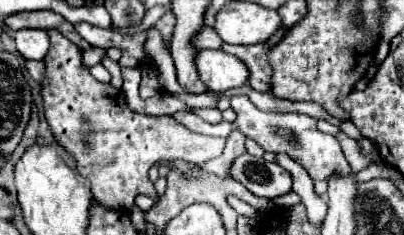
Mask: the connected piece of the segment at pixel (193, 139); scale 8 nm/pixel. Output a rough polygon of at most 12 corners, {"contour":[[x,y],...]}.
{"contour":[[57,30],[45,118],[93,198],[157,198],[157,160],[203,164],[225,138],[133,112]]}

